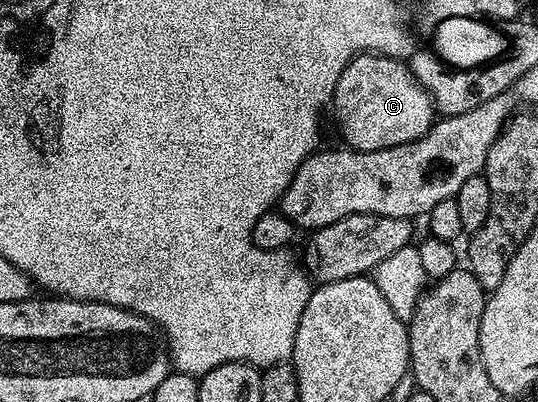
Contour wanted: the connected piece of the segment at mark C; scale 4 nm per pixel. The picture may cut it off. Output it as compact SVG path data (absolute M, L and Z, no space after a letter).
M362 54L353 61L349 61L345 73L341 73L341 81L337 81L334 107L335 119L339 122L339 131L343 134L344 141L347 142L344 144L353 151L389 149L393 145L405 145L409 141L417 141L437 119L431 96L415 80L410 66L402 59L390 59L389 56L378 54Z

